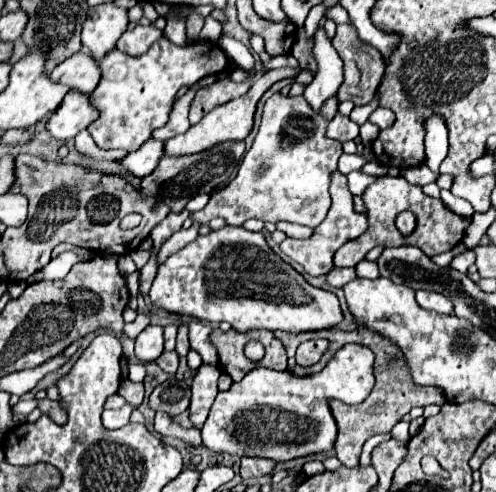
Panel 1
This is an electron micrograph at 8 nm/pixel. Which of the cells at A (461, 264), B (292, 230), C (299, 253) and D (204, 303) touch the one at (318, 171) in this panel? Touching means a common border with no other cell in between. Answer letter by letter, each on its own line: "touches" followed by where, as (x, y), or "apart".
A: apart
B: touches (295, 223)
C: touches (330, 199)
D: touches (232, 225)

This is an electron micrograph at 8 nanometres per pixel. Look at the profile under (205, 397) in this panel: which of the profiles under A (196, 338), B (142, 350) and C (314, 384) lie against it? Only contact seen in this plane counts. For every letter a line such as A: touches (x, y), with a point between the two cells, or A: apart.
A: touches (209, 363)
B: apart
C: touches (209, 410)

